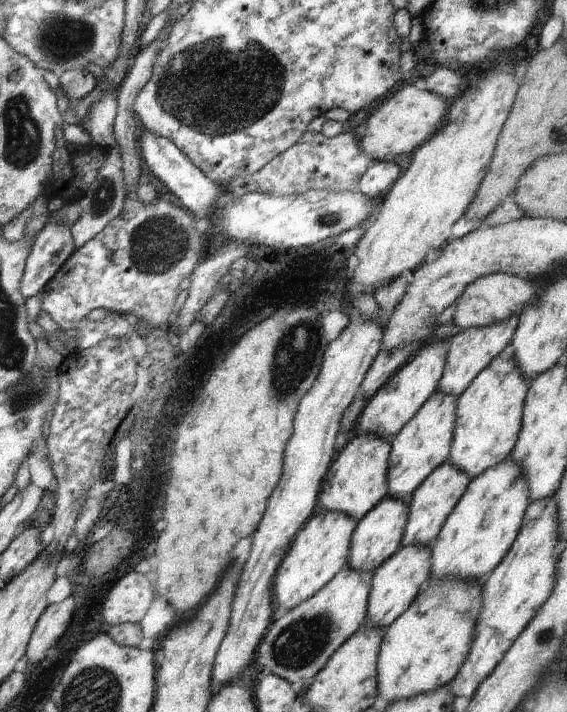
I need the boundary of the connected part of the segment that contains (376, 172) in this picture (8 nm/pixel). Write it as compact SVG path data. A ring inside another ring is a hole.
M378 161L363 175L358 190L367 197L379 199L379 194L391 188L402 174L401 168L395 162Z

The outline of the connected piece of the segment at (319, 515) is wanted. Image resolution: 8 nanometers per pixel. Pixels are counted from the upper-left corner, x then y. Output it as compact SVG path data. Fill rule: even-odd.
M319 510L298 532L281 568L276 574L274 586L276 605L290 611L308 601L328 582L331 582L350 562L354 532L358 520L345 511Z

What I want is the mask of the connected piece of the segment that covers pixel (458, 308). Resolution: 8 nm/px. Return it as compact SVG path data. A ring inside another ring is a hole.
M509 273L488 274L470 282L455 303L454 322L459 328L484 327L493 322L505 320L511 315L521 315L522 306L531 304L535 299L534 291L527 281Z

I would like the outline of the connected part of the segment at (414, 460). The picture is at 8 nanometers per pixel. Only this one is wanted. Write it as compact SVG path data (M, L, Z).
M435 391L415 418L412 418L391 440L393 445L388 473L389 495L412 496L414 490L418 489L438 466L450 460L457 420L458 396Z

